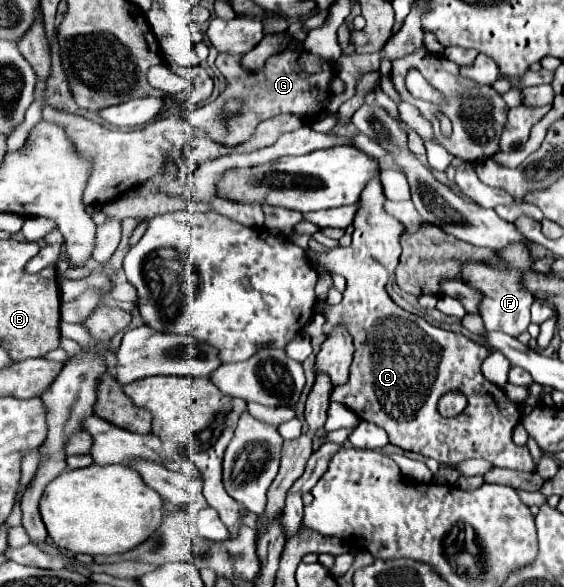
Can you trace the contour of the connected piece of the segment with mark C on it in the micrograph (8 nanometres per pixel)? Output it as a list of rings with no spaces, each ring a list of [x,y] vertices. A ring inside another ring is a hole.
[[[374,179],[364,189],[364,195],[360,197],[360,211],[354,219],[354,233],[352,233],[352,245],[348,249],[332,249],[330,253],[324,253],[318,257],[318,263],[328,267],[332,273],[340,273],[346,277],[346,291],[344,299],[338,305],[324,305],[319,302],[315,307],[315,314],[326,317],[324,333],[330,333],[336,325],[346,325],[346,329],[354,337],[354,361],[350,365],[349,380],[346,384],[337,386],[332,391],[332,401],[338,401],[346,407],[350,407],[358,417],[364,421],[376,423],[382,427],[390,443],[404,449],[422,453],[426,457],[434,457],[440,463],[438,473],[434,473],[434,483],[448,483],[454,485],[460,479],[460,471],[456,469],[458,463],[474,457],[482,457],[494,467],[506,467],[516,471],[534,471],[534,461],[528,453],[528,447],[518,447],[512,441],[512,431],[522,419],[522,407],[520,403],[508,399],[504,389],[486,389],[486,377],[482,375],[480,365],[490,355],[488,345],[474,343],[472,339],[464,337],[462,333],[452,333],[438,329],[430,325],[426,319],[408,313],[400,309],[390,295],[386,293],[386,283],[392,277],[398,257],[400,257],[400,231],[404,231],[404,225],[392,219],[384,209],[384,193],[380,187],[380,179]],[[450,389],[458,389],[468,397],[468,407],[464,413],[452,419],[444,419],[438,415],[436,403],[440,395],[444,395]]]

